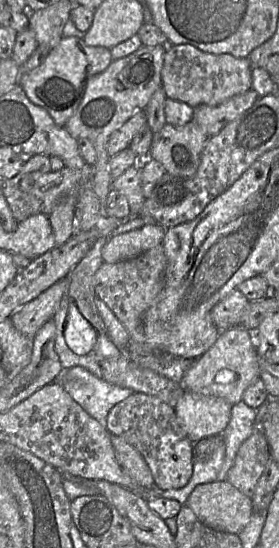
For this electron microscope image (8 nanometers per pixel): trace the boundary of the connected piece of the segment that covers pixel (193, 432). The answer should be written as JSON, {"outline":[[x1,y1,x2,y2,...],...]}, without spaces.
{"outline":[[185,390,173,409,178,423,195,443,224,432,230,421,232,405,219,397]]}

